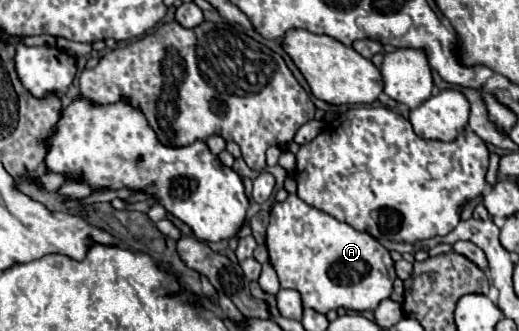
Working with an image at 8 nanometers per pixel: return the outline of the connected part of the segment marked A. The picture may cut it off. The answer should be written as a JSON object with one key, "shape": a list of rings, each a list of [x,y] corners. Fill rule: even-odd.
{"shape":[[[288,195],[284,203],[276,203],[270,211],[270,223],[266,231],[266,247],[270,263],[278,273],[282,289],[296,289],[302,297],[302,305],[318,313],[328,313],[330,309],[350,309],[350,311],[372,311],[382,299],[392,293],[392,283],[396,279],[394,261],[386,247],[382,247],[368,233],[356,231],[354,227],[306,205],[296,195]]]}

